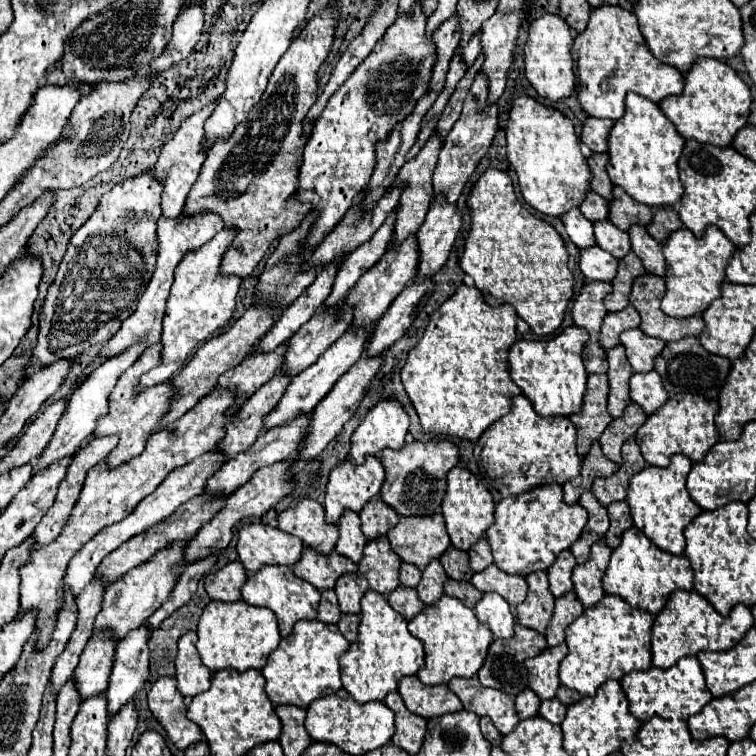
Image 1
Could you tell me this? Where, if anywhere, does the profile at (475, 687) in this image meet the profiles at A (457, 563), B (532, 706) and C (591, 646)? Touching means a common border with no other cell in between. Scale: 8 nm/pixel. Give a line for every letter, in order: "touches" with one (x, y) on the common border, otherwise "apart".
A: apart
B: touches (516, 710)
C: apart

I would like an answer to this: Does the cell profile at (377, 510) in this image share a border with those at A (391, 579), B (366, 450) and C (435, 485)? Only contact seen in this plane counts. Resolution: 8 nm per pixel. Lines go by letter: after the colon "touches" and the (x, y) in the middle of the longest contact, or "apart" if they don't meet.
A: touches (376, 538)
B: apart
C: touches (389, 506)

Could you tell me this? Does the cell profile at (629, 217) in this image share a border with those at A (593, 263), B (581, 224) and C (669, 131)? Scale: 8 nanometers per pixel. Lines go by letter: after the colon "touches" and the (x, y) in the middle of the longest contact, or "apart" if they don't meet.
A: apart
B: apart
C: touches (633, 197)

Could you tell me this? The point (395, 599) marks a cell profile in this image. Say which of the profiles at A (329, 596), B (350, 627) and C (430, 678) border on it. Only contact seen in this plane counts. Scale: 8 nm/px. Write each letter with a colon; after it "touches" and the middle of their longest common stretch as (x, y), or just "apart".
A: apart
B: apart
C: touches (417, 613)

